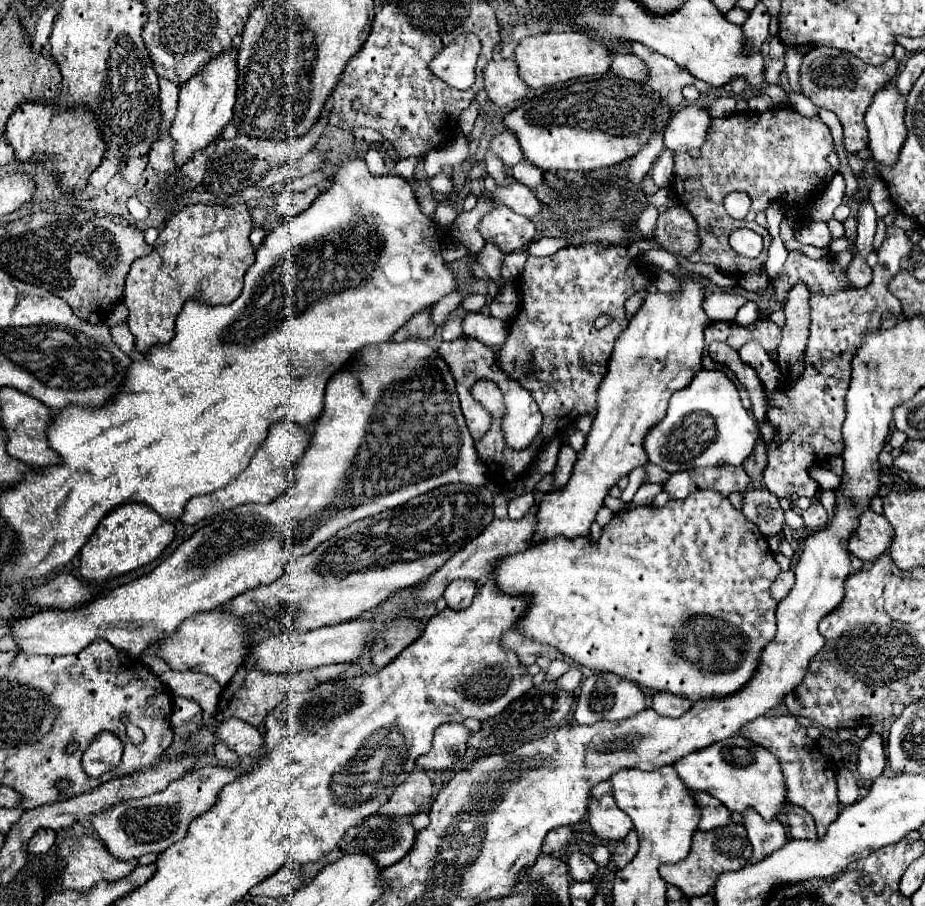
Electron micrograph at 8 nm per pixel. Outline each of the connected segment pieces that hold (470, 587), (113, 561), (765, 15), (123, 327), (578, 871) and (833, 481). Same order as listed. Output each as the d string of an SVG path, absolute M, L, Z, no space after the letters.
M453 581L447 591L445 591L445 601L447 607L451 609L465 609L477 593L477 583L475 581Z
M127 503L123 507L113 509L93 531L89 541L83 545L79 557L79 573L89 583L103 583L111 577L129 573L137 567L143 567L155 561L161 551L173 541L175 527L171 521L161 519L157 511L153 511L145 503Z
M759 1L757 7L751 11L747 23L743 25L743 31L745 31L745 37L747 37L747 49L751 49L751 53L761 49L763 41L767 39L769 21L771 21L771 15L769 15L767 7Z
M127 323L113 325L113 327L111 327L111 335L113 335L113 341L115 341L117 345L121 345L121 349L123 349L125 353L131 353L131 351L135 349L135 337L133 337L133 333L129 331Z
M581 851L571 853L567 865L569 865L569 873L571 873L571 877L575 881L591 881L599 871L597 863L589 855L585 855Z
M817 465L813 469L809 469L809 475L823 487L823 489L837 489L837 485L841 483L839 477L835 473L831 473L829 469L825 469L823 465Z

